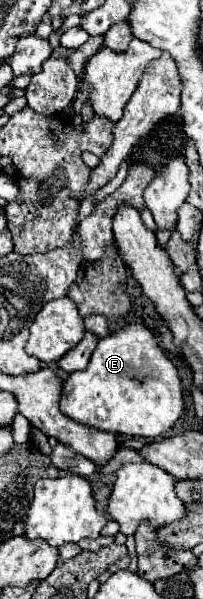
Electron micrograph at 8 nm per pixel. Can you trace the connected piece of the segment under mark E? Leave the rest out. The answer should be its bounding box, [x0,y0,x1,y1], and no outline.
[60,324,184,438]

